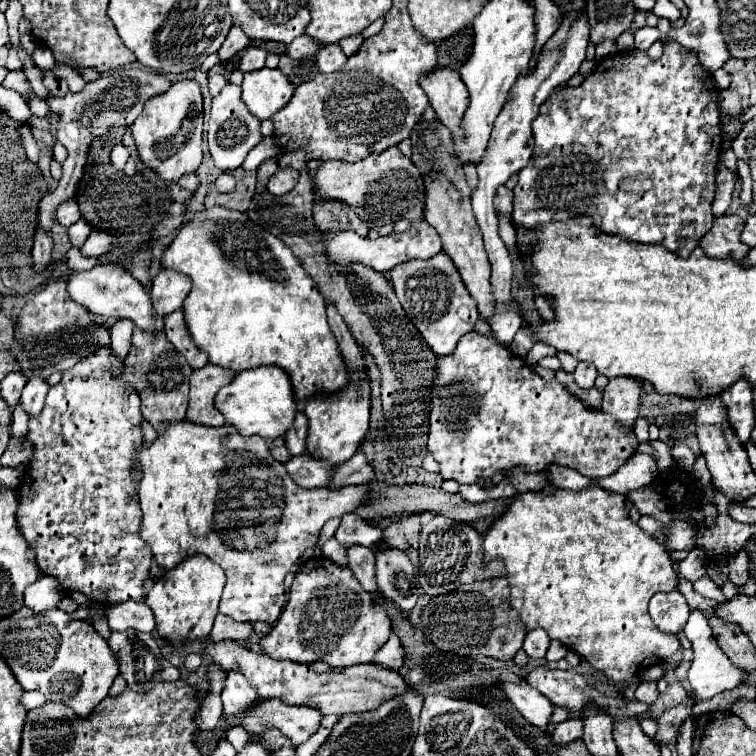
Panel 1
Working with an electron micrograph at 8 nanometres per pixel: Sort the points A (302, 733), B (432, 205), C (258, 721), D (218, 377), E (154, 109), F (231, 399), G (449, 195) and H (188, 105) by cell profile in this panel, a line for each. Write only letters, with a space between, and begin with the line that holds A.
A C
B G
D
E H
F

